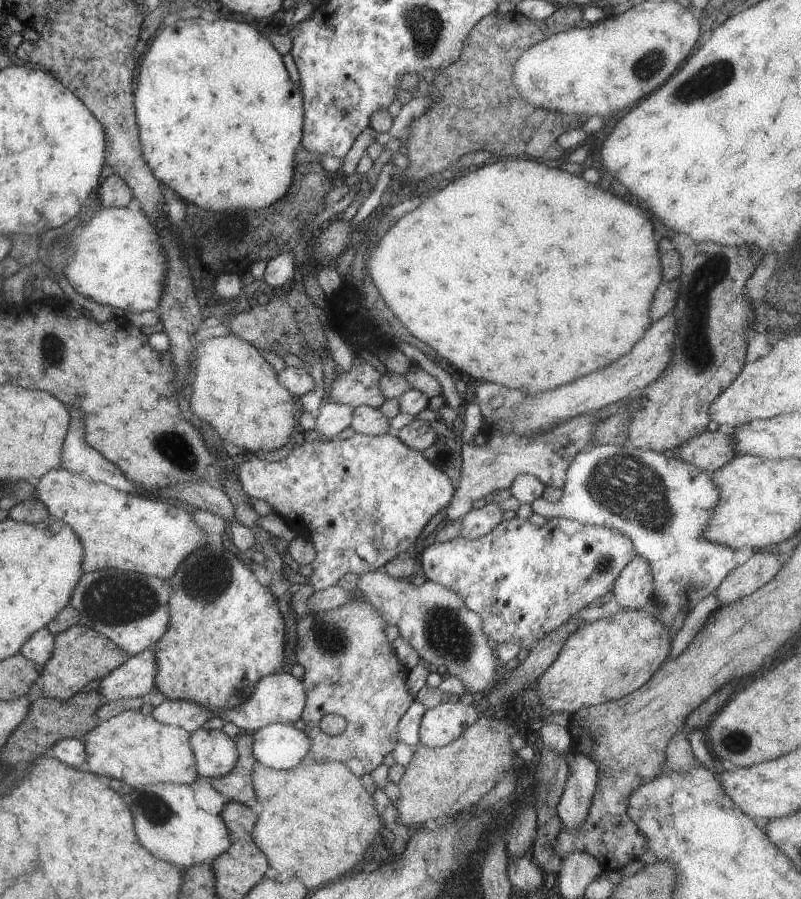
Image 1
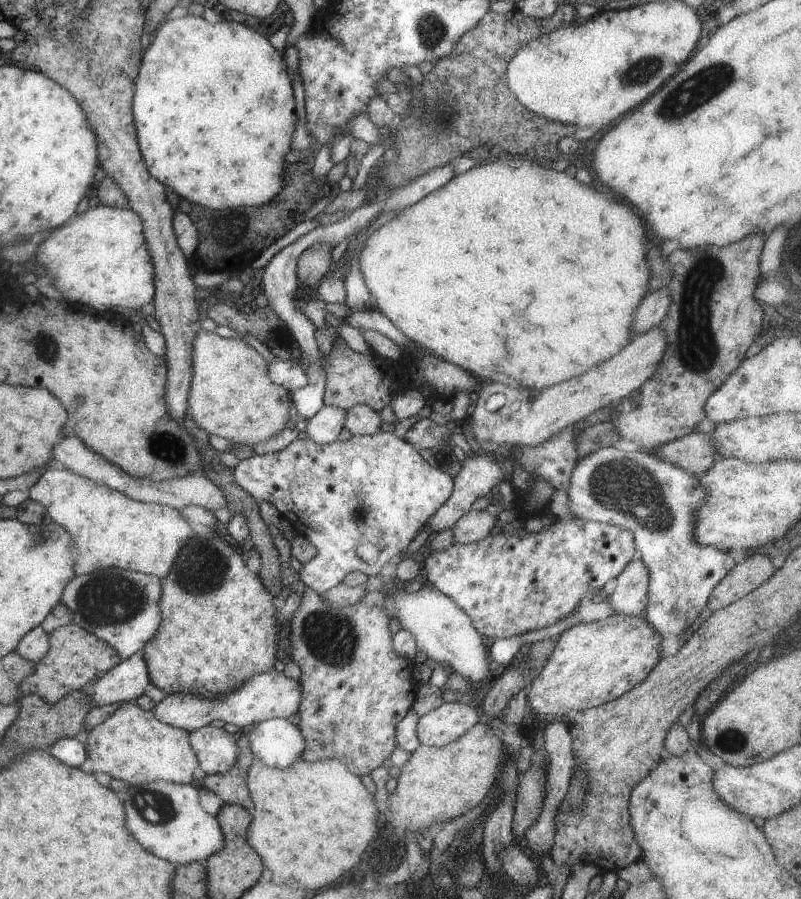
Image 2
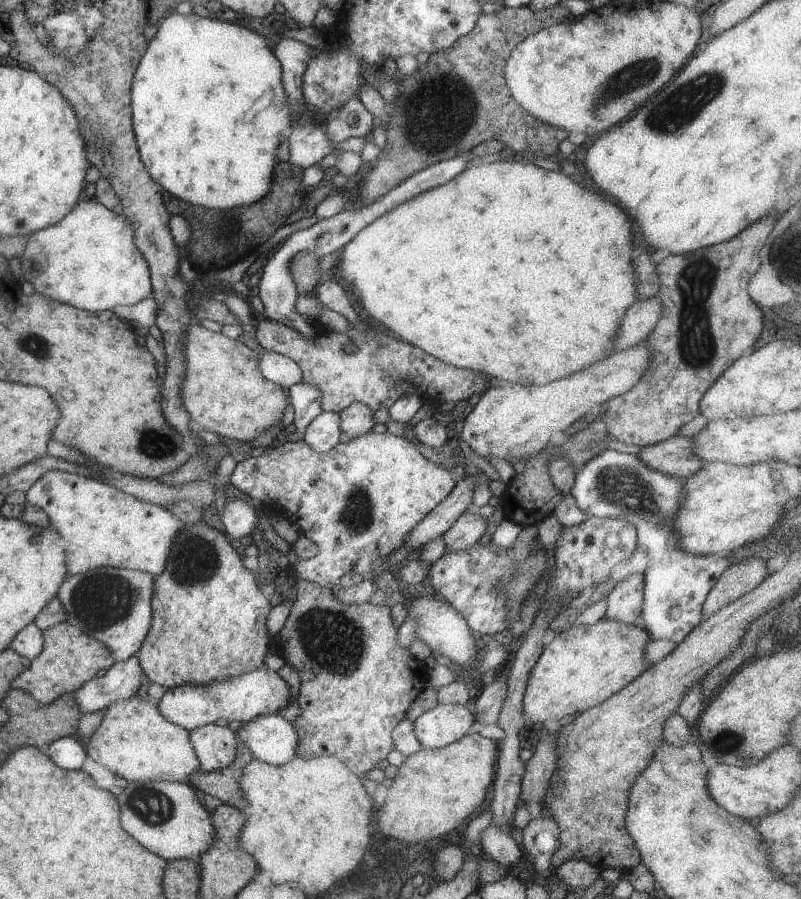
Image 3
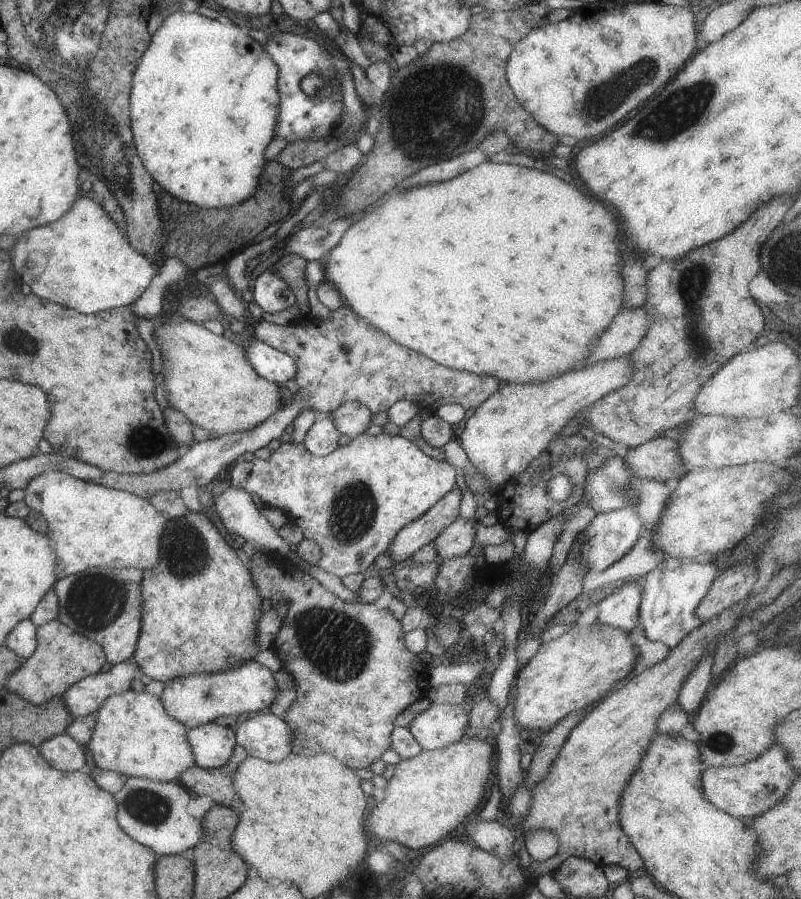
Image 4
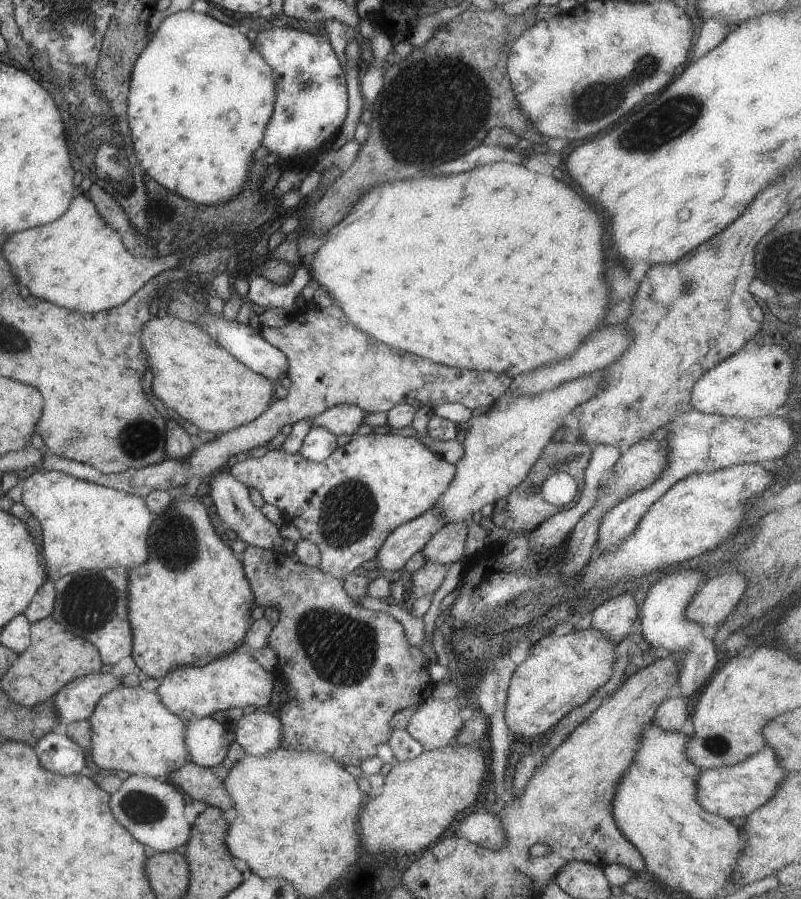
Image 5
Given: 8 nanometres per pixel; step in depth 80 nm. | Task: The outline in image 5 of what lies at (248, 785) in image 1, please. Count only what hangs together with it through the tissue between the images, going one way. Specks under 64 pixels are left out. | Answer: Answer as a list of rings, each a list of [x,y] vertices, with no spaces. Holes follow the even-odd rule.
[[[236,739],[229,744],[227,754],[219,764],[209,768],[189,761],[171,771],[167,781],[181,790],[188,800],[203,801],[209,807],[230,811],[232,800],[225,790],[224,780],[230,768],[245,754],[244,747],[237,744]]]

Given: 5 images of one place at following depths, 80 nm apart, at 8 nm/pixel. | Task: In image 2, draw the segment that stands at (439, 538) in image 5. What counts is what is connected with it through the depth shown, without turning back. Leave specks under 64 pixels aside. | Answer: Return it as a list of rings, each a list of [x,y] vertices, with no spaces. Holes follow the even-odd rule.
[[[469,509],[452,524],[455,543],[467,544],[481,540],[489,535],[489,530],[497,524],[497,517],[488,514],[485,509]]]

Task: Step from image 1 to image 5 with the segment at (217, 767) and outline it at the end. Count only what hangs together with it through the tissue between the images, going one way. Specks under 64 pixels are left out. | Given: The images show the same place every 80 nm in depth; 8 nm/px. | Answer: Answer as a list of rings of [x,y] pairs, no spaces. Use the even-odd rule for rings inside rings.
[[[206,716],[185,722],[184,741],[191,762],[200,767],[214,767],[227,754],[228,746],[236,740],[235,724],[223,722],[219,716]]]

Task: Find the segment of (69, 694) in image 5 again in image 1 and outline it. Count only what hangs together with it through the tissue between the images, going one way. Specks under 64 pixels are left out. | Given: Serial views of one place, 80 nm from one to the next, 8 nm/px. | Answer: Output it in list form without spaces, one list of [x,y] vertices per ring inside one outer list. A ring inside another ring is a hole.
[[[153,646],[130,656],[121,666],[114,668],[99,683],[97,692],[102,696],[102,702],[108,703],[112,700],[140,697],[146,695],[154,686],[156,673],[156,662]]]

